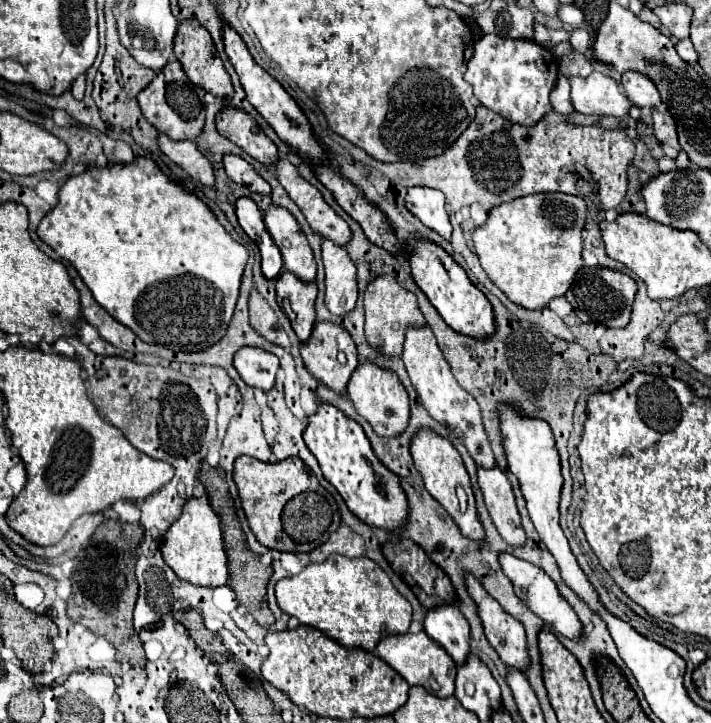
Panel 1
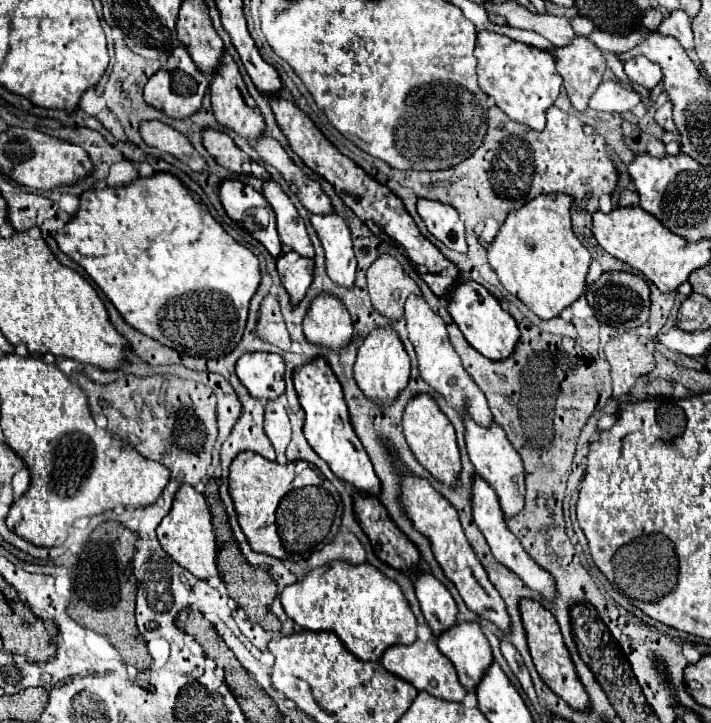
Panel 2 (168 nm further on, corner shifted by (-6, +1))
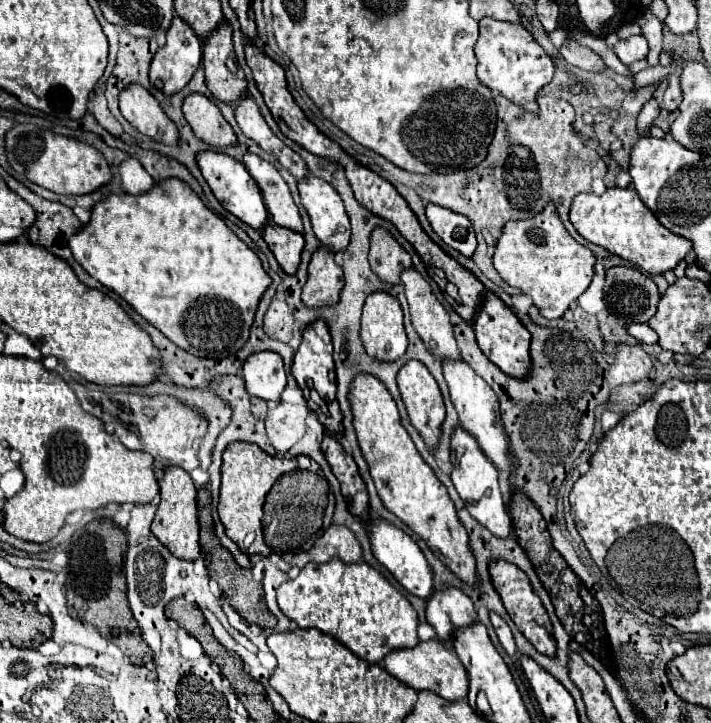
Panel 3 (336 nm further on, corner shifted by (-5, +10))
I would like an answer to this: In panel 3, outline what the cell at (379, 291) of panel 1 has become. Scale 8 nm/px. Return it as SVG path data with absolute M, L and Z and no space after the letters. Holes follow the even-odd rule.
M377 226L371 232L369 264L381 280L389 284L399 284L401 272L411 268L411 256L385 228Z

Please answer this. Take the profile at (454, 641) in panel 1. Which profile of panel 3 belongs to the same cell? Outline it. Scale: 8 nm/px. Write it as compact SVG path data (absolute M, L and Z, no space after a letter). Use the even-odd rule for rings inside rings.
M373 518L371 526L369 526L369 542L371 542L373 556L379 560L379 564L383 564L407 592L411 592L423 600L427 600L431 596L433 572L427 564L425 556L421 554L419 546L411 540L411 536L407 536L401 528L395 528L393 524L389 524L383 518Z

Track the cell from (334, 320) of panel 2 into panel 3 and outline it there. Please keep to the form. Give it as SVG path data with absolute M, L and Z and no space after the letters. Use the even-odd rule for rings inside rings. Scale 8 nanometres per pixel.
M321 246L309 262L309 278L303 286L303 302L311 308L329 306L339 300L343 288L343 270L335 262L333 250Z

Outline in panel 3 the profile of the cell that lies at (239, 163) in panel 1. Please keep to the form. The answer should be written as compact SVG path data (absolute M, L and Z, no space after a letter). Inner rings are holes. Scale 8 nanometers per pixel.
M189 94L183 100L183 114L195 136L205 144L219 146L235 146L237 136L229 122L223 118L221 110L203 94Z

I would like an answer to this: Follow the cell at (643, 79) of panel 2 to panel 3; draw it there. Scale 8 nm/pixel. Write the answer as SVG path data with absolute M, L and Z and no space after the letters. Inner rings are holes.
M629 36L627 40L619 40L613 46L613 52L623 64L633 64L635 60L647 56L647 40L643 36Z

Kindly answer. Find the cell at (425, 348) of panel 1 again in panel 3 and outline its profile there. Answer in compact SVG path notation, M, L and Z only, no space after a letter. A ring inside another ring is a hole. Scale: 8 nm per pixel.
M409 268L409 270L401 272L401 282L405 284L405 296L407 296L409 310L411 310L411 322L415 326L417 334L421 336L421 340L425 342L427 350L431 354L435 354L437 358L455 358L455 360L459 360L461 354L459 354L459 348L457 348L457 342L455 342L455 336L453 336L453 326L449 322L449 314L443 308L443 304L435 298L429 282L415 268Z

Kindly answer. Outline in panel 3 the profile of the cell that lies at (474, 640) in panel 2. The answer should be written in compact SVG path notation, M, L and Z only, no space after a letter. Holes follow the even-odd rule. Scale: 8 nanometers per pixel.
M447 584L443 590L433 590L433 596L427 600L425 612L427 622L437 630L443 642L449 642L455 628L469 626L477 620L471 598L451 584Z

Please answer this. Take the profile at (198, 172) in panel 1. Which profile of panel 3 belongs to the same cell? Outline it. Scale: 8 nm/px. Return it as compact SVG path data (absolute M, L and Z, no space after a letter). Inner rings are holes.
M129 84L119 94L119 110L123 118L137 128L141 134L163 142L163 144L177 144L177 128L161 110L157 98L141 88L141 84Z

